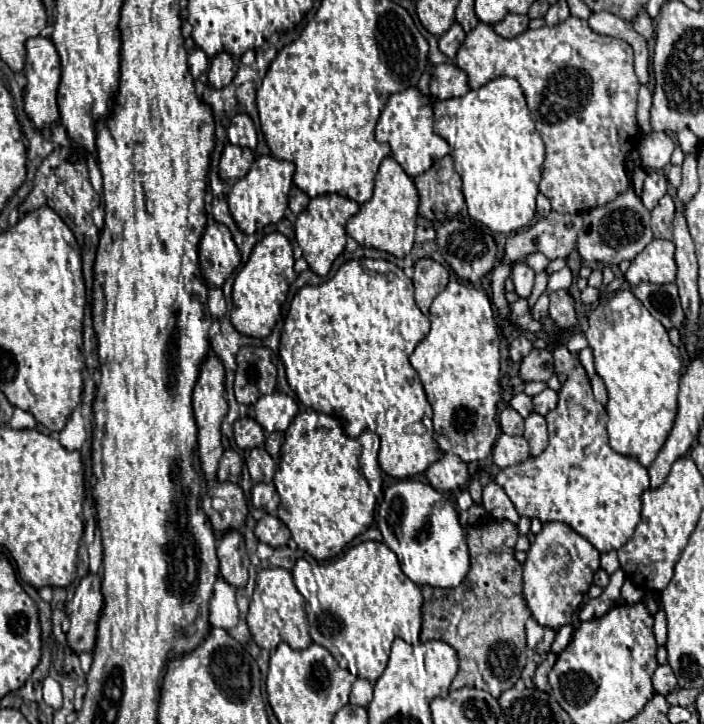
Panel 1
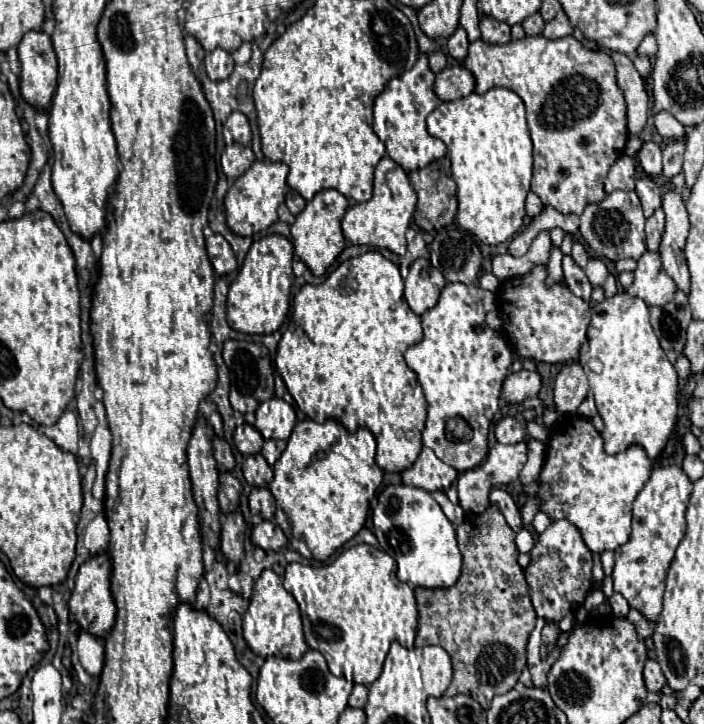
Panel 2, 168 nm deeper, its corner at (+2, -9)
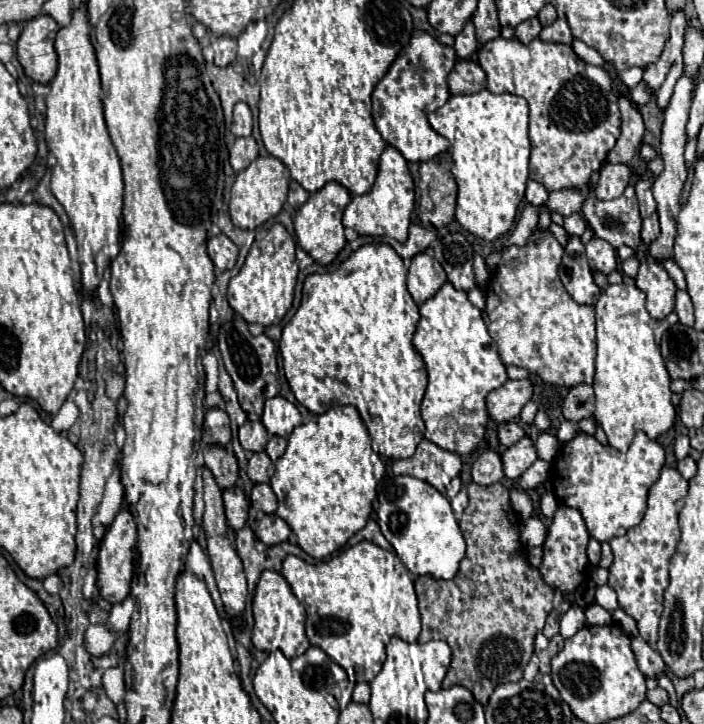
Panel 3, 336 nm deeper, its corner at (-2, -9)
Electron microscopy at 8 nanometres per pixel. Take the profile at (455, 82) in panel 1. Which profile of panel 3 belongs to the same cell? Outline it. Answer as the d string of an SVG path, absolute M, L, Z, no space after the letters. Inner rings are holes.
M457 60L453 70L449 72L447 86L453 96L475 94L485 88L485 72L481 70L479 64L471 60Z

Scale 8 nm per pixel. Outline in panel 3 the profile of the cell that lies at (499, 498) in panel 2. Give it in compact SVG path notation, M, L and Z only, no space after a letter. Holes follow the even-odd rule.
M485 450L471 468L473 482L479 486L491 486L503 478L503 466L501 458L495 450Z

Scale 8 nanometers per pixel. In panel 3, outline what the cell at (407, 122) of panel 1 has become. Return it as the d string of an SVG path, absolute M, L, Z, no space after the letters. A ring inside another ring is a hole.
M417 30L373 90L373 118L375 128L387 144L397 148L407 162L427 162L449 148L449 140L439 136L427 122L427 114L449 100L447 74L457 56L451 46L439 44L433 36Z

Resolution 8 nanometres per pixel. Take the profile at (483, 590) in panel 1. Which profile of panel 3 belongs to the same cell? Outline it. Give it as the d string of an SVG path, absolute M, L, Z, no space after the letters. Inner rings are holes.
M501 482L489 488L469 484L469 506L463 510L459 526L467 542L467 556L461 562L457 576L453 580L433 580L429 576L419 576L415 580L423 622L419 642L447 640L452 650L452 661L443 680L443 688L465 686L485 706L495 686L519 682L523 678L523 670L533 654L531 642L545 626L545 618L551 610L553 590L541 580L539 570L525 558L527 550L519 540L519 516L511 510L509 490Z

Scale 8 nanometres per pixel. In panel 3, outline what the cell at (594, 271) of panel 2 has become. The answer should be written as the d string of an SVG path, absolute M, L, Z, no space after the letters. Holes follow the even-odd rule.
M593 238L587 244L587 262L591 270L609 276L617 268L617 254L605 240Z

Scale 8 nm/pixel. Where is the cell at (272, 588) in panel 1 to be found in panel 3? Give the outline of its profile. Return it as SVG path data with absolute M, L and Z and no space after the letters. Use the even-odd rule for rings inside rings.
M265 570L265 574L261 574L253 596L253 618L255 626L251 640L257 650L263 652L281 650L287 658L297 658L311 646L305 636L305 606L291 592L287 580L279 572Z

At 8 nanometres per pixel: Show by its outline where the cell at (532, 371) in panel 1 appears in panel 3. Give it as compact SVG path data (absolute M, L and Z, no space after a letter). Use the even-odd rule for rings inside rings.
M507 380L501 388L487 396L489 416L497 422L509 422L519 416L521 408L533 398L533 384L525 380Z

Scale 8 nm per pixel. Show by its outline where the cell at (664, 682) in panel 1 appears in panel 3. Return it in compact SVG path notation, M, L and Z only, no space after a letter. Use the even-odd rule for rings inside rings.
M633 638L631 648L635 652L635 658L637 658L637 664L639 664L639 670L643 672L643 676L657 680L661 674L665 674L663 658L643 638Z

